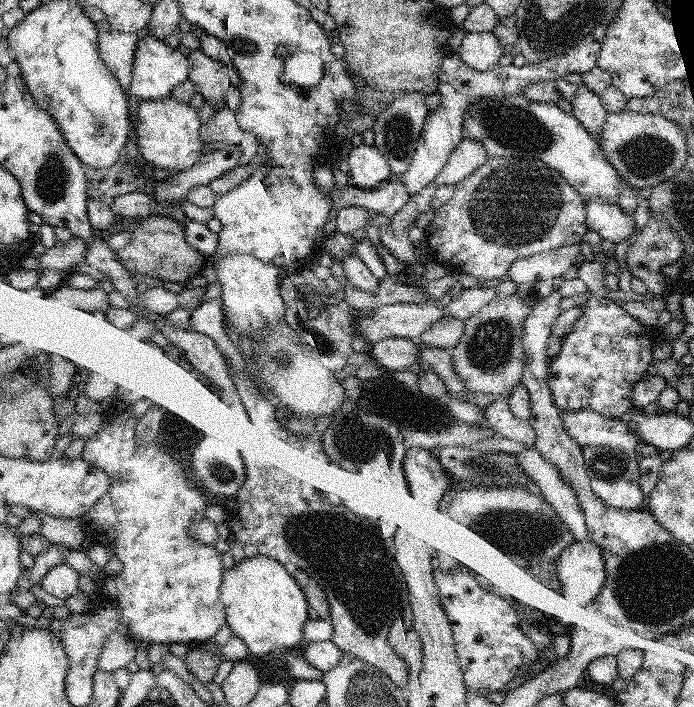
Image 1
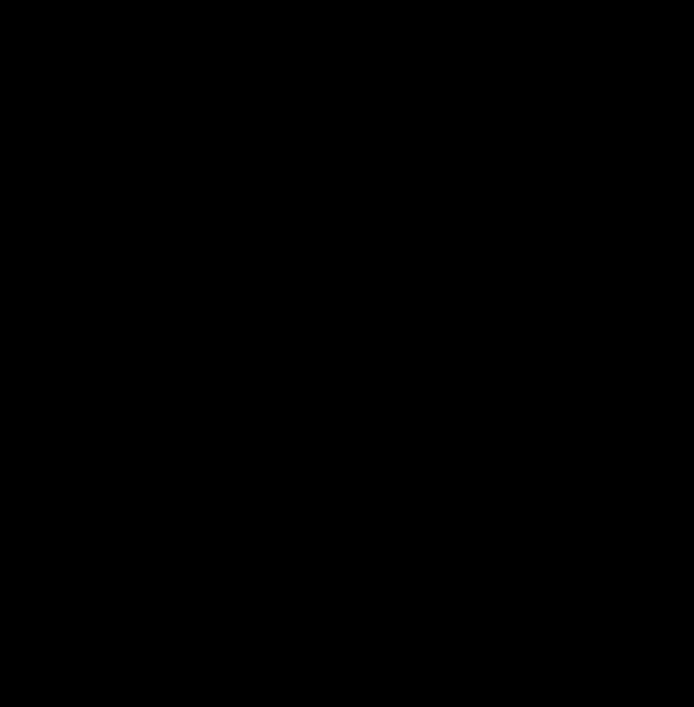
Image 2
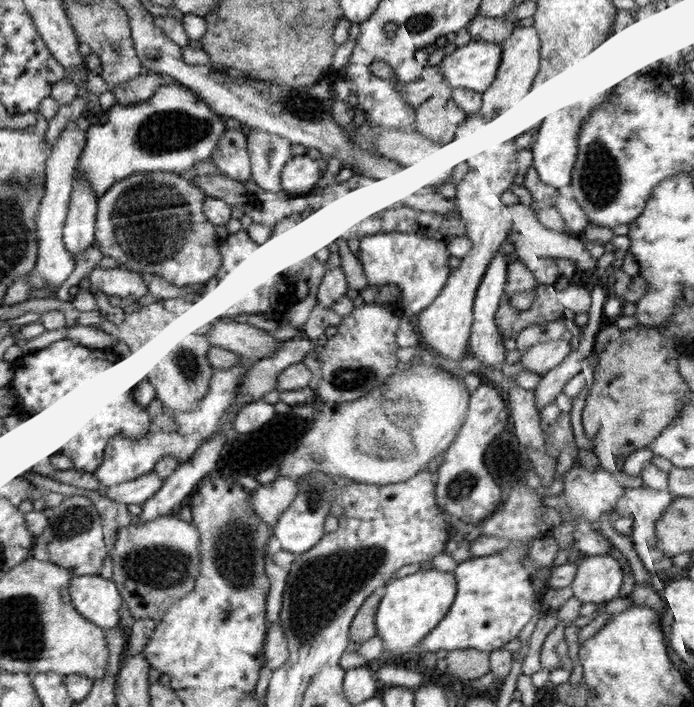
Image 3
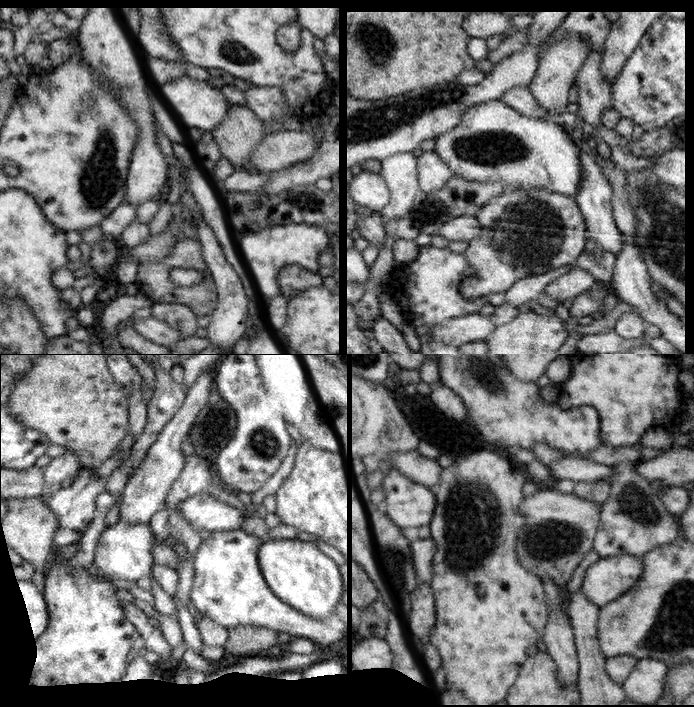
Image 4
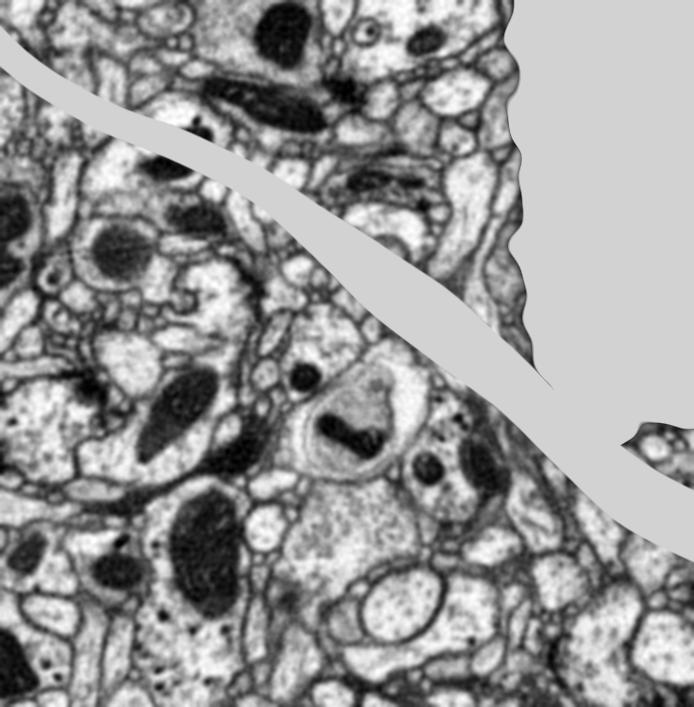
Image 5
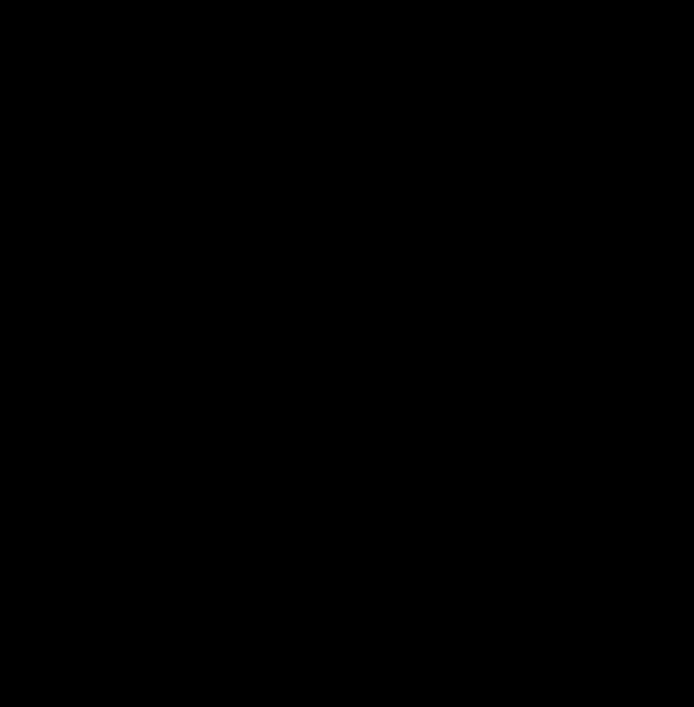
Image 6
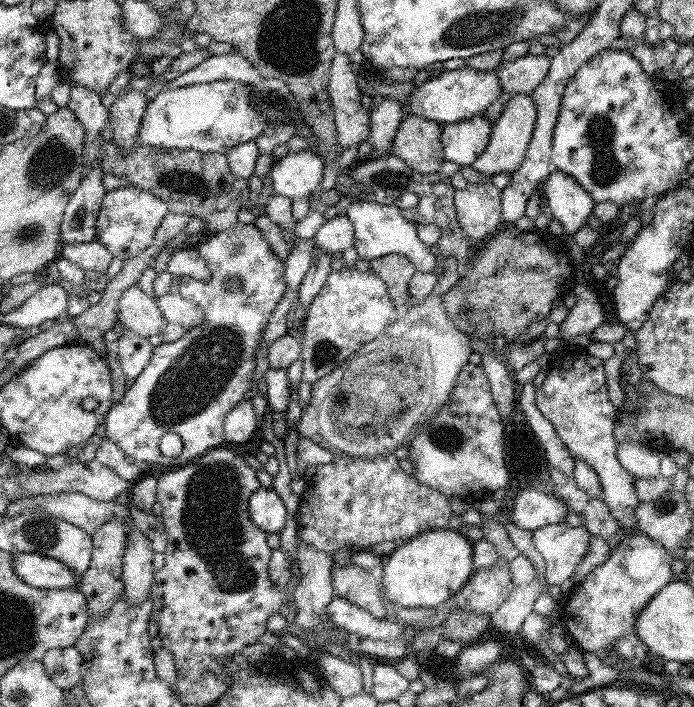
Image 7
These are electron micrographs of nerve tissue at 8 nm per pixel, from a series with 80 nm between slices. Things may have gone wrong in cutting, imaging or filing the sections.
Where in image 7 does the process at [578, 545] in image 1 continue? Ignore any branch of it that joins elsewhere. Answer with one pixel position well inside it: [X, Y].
[45, 572]

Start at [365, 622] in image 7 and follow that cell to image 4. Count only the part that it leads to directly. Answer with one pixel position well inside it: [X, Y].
[228, 589]

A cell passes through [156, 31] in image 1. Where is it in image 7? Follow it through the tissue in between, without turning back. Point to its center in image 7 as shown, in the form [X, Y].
[522, 76]

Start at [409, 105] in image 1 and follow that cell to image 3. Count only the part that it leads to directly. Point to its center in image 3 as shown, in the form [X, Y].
[270, 155]

